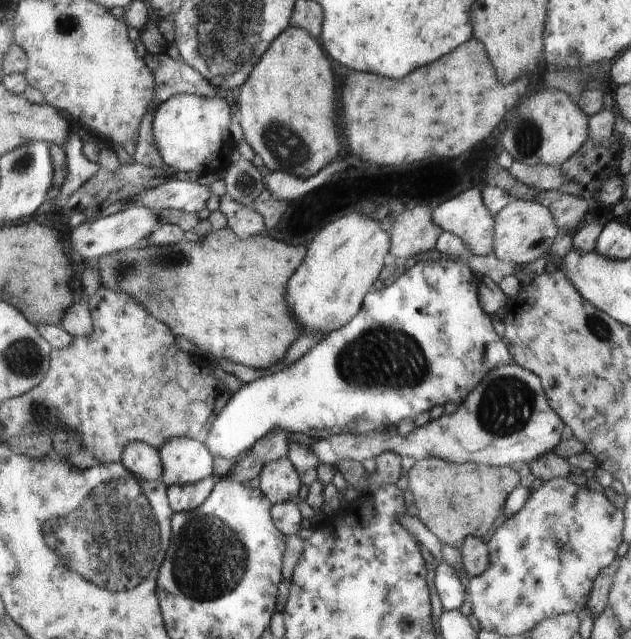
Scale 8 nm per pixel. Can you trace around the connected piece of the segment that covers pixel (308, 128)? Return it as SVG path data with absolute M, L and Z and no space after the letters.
M291 25L265 51L239 93L237 117L245 141L271 173L309 179L339 151L331 65L306 30Z

